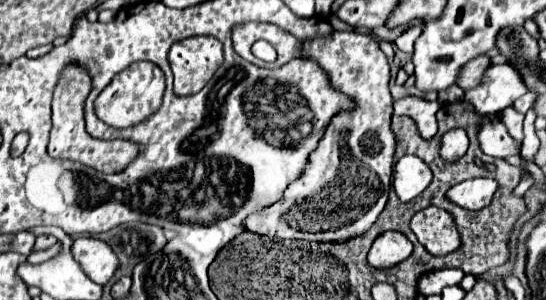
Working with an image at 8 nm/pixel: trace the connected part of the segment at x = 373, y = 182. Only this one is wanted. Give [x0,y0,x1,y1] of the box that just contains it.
[232,23,396,243]

